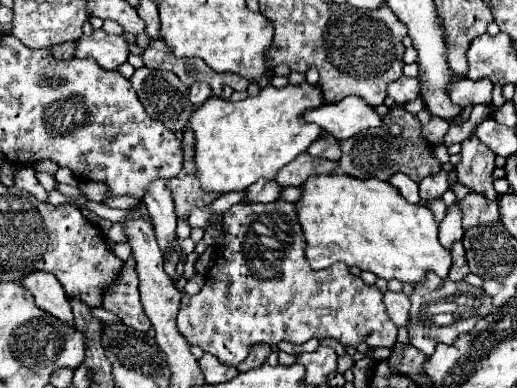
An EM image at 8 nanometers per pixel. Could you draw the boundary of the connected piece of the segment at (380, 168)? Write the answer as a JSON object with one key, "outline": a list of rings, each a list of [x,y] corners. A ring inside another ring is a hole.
{"outline":[[[393,106],[391,116],[383,118],[381,128],[369,128],[365,132],[355,134],[353,138],[347,138],[341,142],[343,156],[339,160],[339,172],[353,176],[353,178],[377,178],[377,180],[389,180],[391,174],[403,172],[415,182],[421,182],[425,176],[437,174],[441,170],[441,162],[431,156],[431,144],[427,144],[421,138],[421,122],[417,116],[409,114],[403,106]],[[391,124],[401,124],[403,132],[401,136],[391,136],[389,128]]]}

